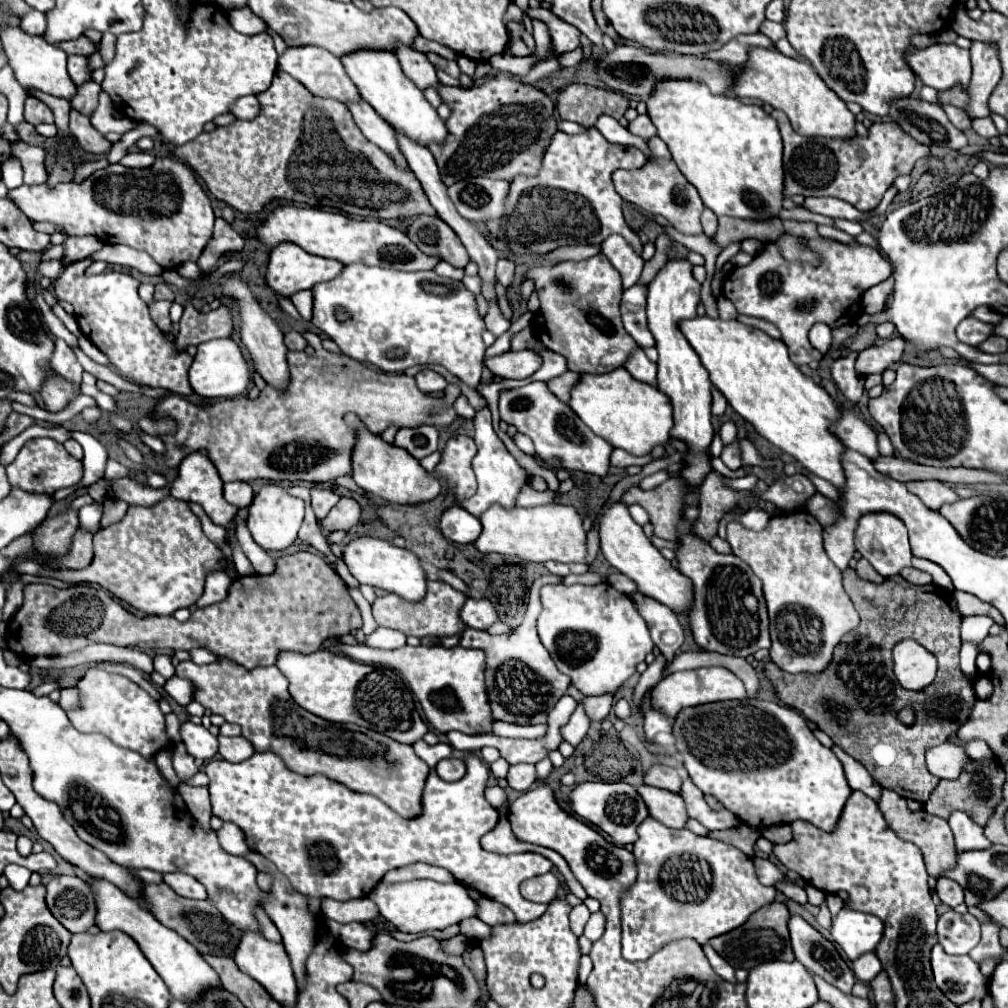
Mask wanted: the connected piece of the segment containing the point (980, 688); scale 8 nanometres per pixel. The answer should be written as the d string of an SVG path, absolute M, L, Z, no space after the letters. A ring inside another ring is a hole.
M978 676L974 680L974 692L978 694L980 700L988 700L992 696L992 690L994 690L994 686L992 686L992 682L990 682L988 676Z

